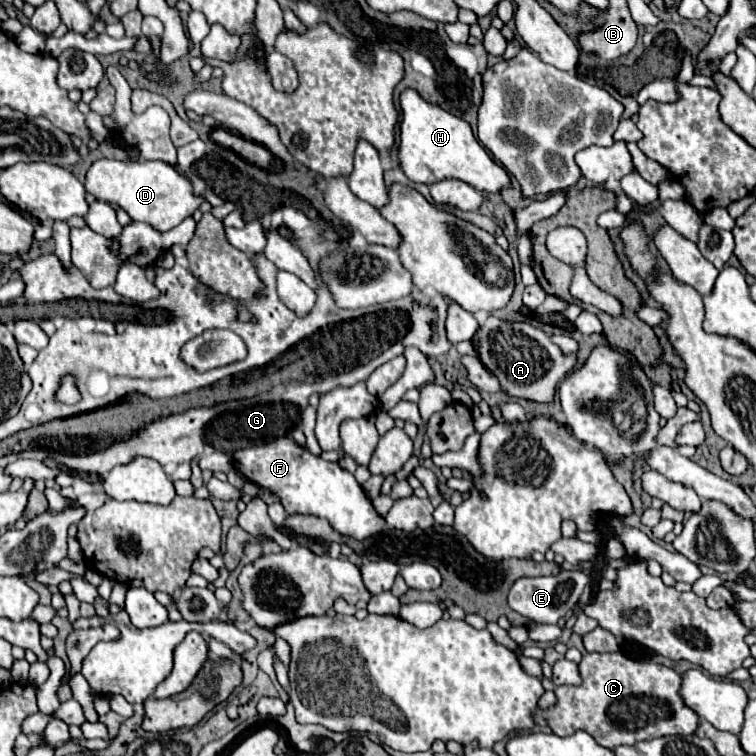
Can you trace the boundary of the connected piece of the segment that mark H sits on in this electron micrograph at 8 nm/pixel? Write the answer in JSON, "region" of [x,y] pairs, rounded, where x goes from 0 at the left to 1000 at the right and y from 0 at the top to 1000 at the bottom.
{"region":[[[538,116],[530,124],[530,188],[528,188],[528,214],[530,225],[541,238],[570,246],[583,235],[604,235],[628,251],[639,254],[663,254],[676,246],[676,238],[665,220],[660,220],[649,204],[631,188],[623,167],[589,148],[578,138],[562,135],[549,119]]]}

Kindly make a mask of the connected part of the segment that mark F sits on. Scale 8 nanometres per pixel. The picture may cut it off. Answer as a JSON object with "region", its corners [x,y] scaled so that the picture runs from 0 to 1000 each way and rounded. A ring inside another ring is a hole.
{"region":[[[385,577],[366,579],[348,590],[313,595],[308,601],[308,614],[327,635],[366,651],[380,680],[427,683],[440,701],[470,712],[472,717],[480,717],[512,698],[509,685],[493,672],[467,627],[451,622],[446,611],[433,611],[425,603],[414,603],[406,593],[393,590]]]}

